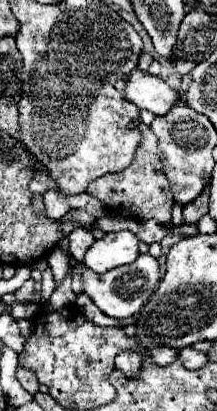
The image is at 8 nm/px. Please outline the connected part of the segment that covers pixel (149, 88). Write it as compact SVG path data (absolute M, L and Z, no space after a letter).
M135 68L125 82L125 98L141 110L151 110L153 114L167 114L175 106L179 92L171 90L161 78Z

